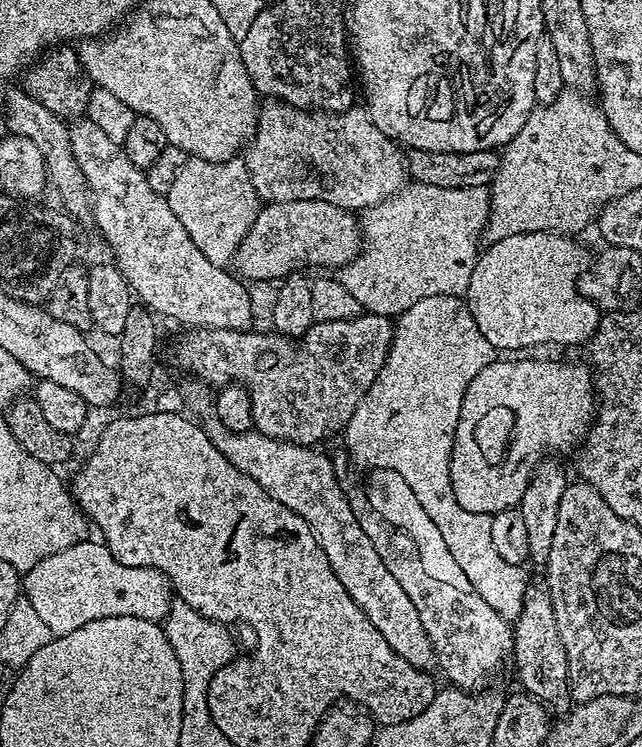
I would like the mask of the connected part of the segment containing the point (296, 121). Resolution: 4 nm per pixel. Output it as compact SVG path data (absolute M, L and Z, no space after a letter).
M269 99L259 105L256 130L247 148L248 173L257 197L264 202L321 200L339 208L363 210L403 188L406 183L406 156L401 145L382 134L382 130L360 112L337 117L310 116L293 112L291 108L280 108L277 100Z

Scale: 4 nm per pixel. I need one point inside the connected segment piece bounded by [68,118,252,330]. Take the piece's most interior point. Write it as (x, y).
(168, 274)

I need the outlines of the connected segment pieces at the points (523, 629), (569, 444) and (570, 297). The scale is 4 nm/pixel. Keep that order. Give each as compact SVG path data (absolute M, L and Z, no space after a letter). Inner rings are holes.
M529 583L522 598L522 614L518 614L510 632L511 644L512 656L516 659L516 676L520 679L519 687L549 710L564 707L567 709L570 704L570 693L566 648L562 646L562 638L558 634L558 622L554 618L554 606L543 583Z
M496 358L492 363L486 365L472 381L468 389L464 391L462 410L458 418L458 429L453 439L453 450L448 459L448 467L452 478L452 489L454 498L459 500L462 510L470 510L470 514L486 514L492 517L494 513L501 512L507 508L517 507L530 482L532 472L549 454L560 454L567 448L575 449L588 435L589 427L594 419L594 389L592 387L592 374L587 363L581 364L559 364L556 360L516 360L520 358Z
M519 232L487 245L477 255L466 303L482 335L495 350L516 354L519 348L536 348L539 344L583 345L591 340L600 325L602 312L576 288L576 281L590 260L576 240L579 239L562 232Z

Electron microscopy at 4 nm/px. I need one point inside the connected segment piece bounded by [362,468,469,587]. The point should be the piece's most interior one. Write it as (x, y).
(391, 495)

